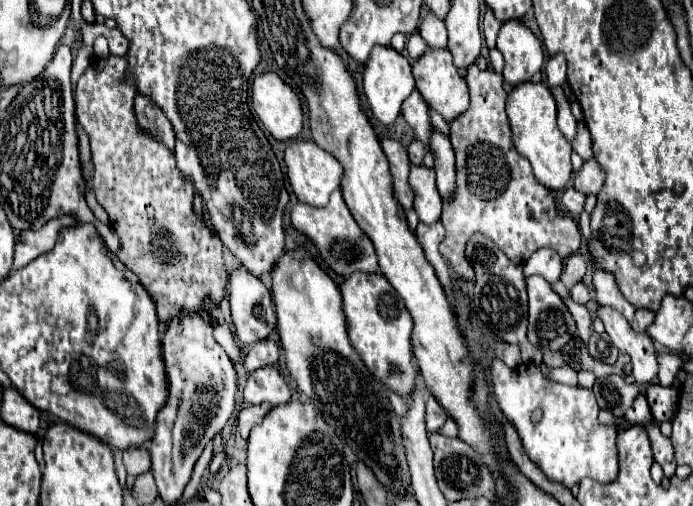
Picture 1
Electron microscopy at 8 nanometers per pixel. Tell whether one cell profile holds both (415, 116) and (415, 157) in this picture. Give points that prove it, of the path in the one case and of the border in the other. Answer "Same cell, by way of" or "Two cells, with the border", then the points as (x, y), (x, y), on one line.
Two cells, with the border (415, 137), (421, 142), (421, 145), (424, 145), (425, 148), (423, 165)

